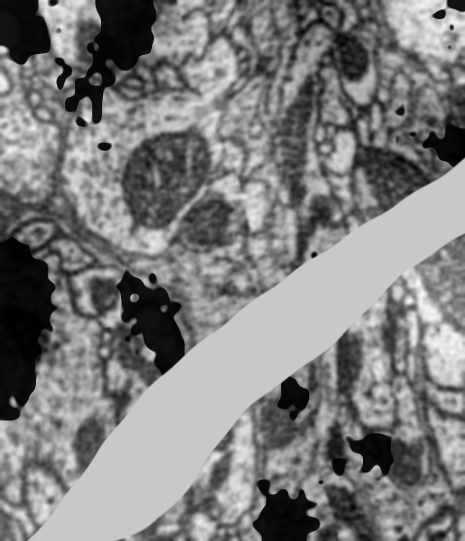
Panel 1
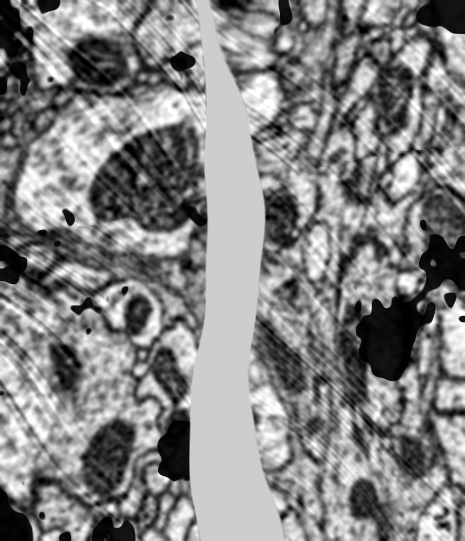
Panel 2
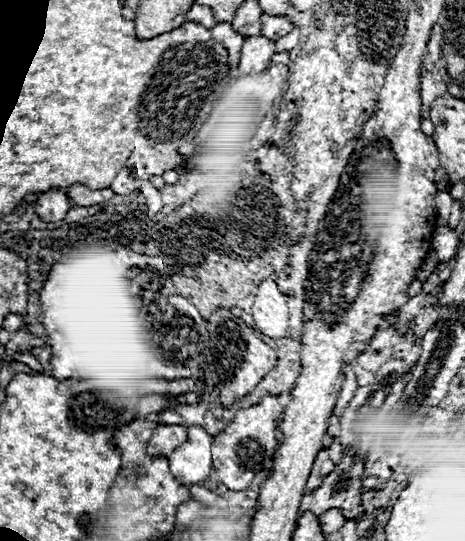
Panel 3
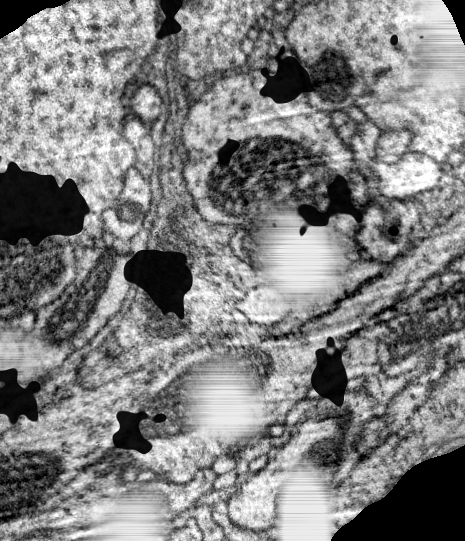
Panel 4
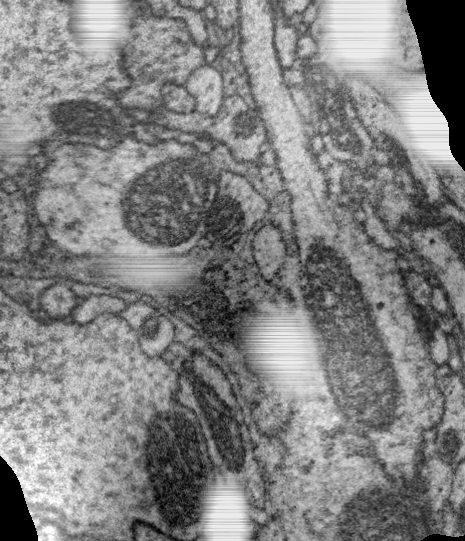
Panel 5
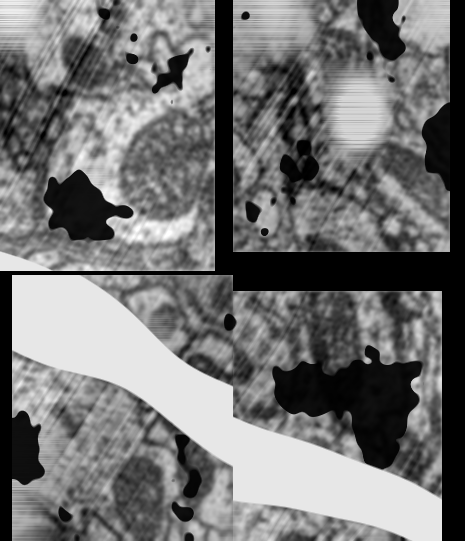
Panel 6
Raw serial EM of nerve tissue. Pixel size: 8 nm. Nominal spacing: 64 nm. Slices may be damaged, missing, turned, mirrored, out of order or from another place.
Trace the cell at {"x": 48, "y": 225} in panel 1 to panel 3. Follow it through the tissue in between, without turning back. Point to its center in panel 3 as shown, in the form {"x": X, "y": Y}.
{"x": 52, "y": 204}

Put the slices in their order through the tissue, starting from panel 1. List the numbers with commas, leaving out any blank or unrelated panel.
1, 2, 6, 4, 5, 3

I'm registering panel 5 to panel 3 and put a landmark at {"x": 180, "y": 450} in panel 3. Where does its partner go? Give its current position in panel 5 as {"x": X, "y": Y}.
{"x": 194, "y": 94}

